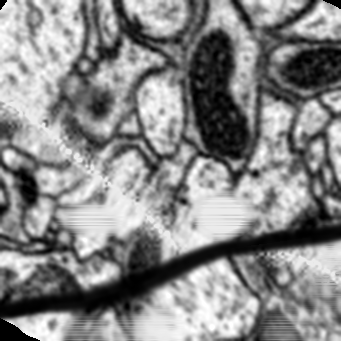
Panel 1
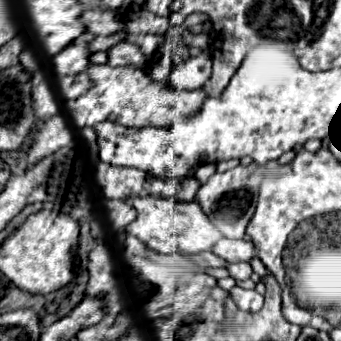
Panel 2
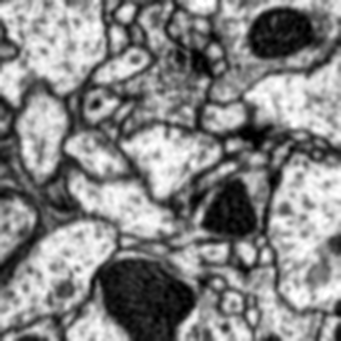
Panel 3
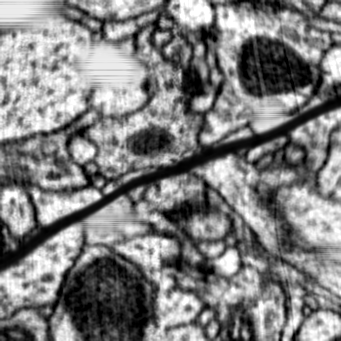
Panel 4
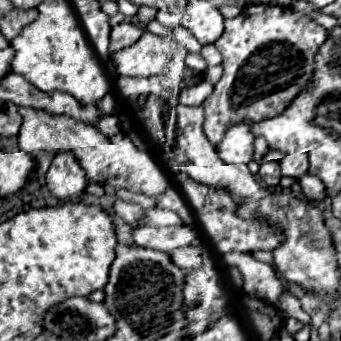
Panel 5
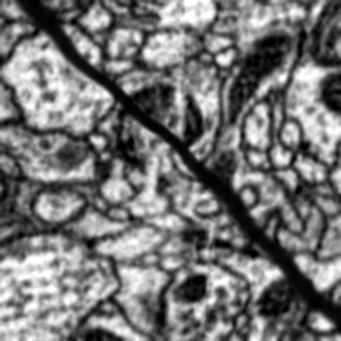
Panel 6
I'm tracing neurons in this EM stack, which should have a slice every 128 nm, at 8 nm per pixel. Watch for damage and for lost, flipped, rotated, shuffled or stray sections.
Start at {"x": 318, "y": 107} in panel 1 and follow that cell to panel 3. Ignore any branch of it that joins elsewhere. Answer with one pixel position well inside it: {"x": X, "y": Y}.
{"x": 118, "y": 69}

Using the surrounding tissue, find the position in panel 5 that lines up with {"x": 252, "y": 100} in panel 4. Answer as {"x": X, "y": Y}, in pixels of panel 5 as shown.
{"x": 241, "y": 98}

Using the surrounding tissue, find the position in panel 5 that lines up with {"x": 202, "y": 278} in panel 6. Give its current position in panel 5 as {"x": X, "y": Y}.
{"x": 200, "y": 278}

